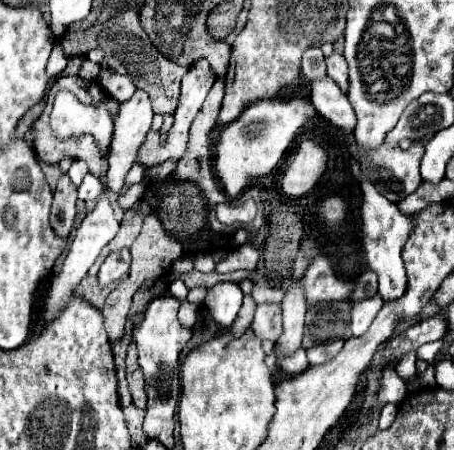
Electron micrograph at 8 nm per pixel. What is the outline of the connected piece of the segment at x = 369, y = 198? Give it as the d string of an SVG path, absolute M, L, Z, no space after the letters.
M363 177L361 191L363 191L363 205L361 205L363 257L365 257L367 267L373 269L379 277L379 295L383 297L383 301L393 301L393 299L399 299L407 291L405 265L401 261L401 251L403 251L405 239L409 237L409 231L413 229L413 215L401 213L395 203L389 203L383 195L379 195L367 177Z

